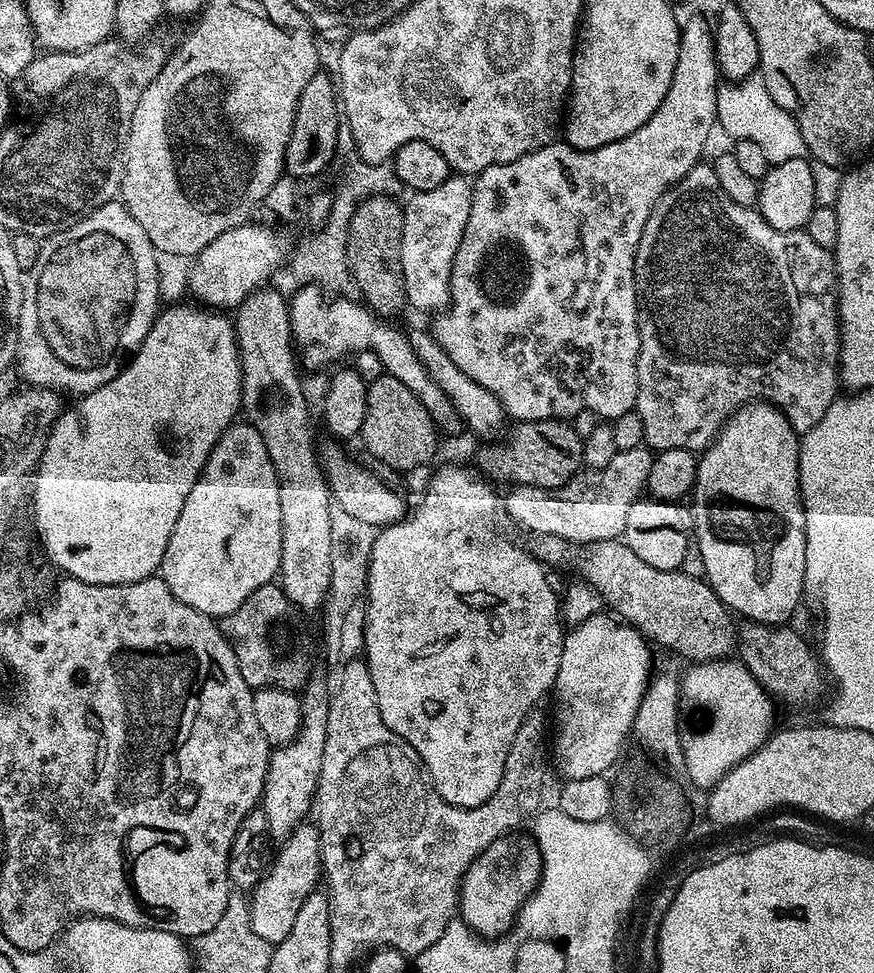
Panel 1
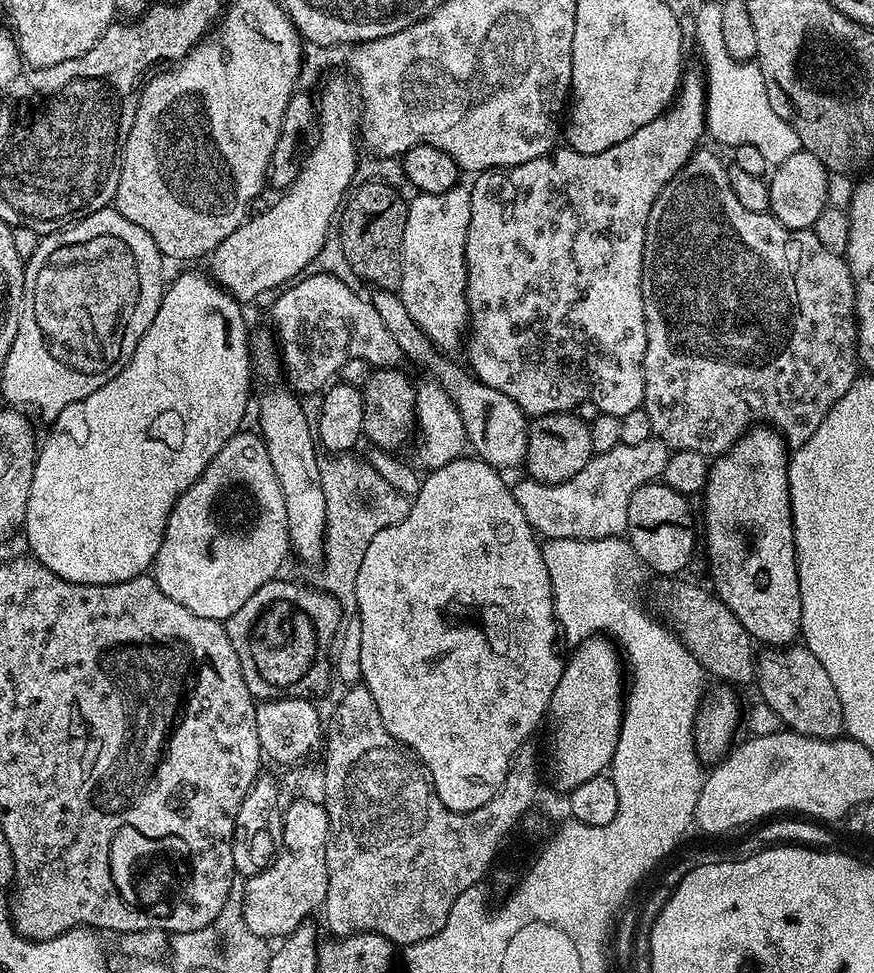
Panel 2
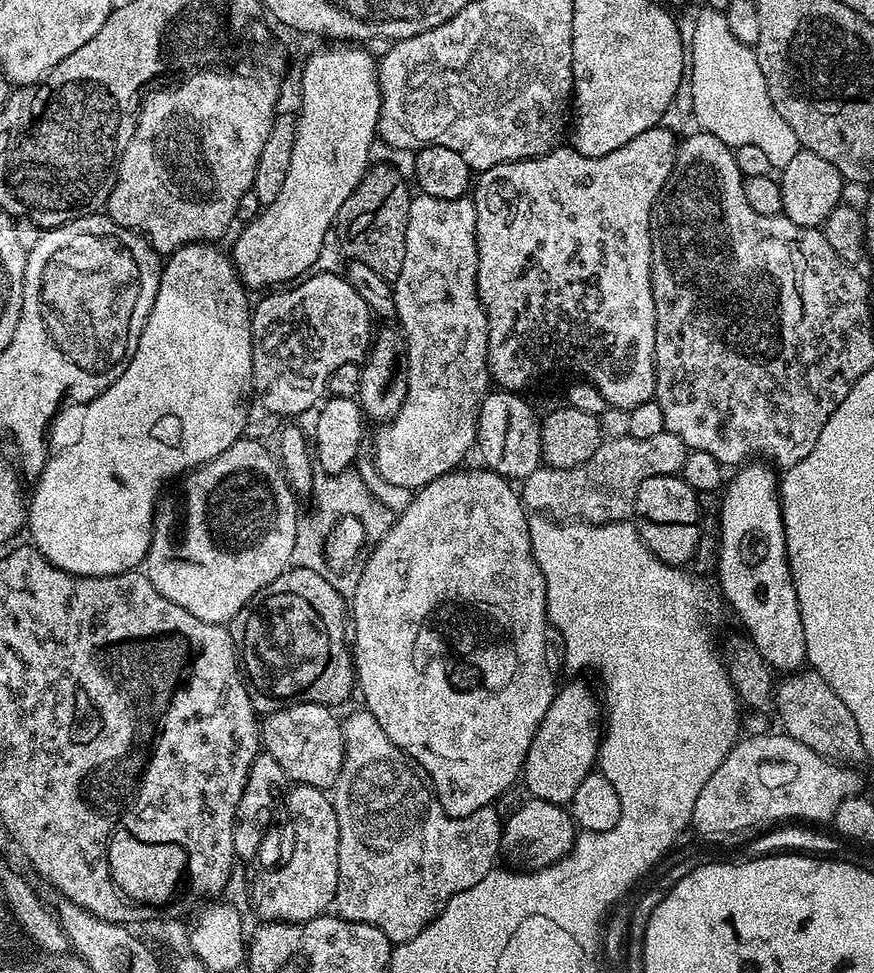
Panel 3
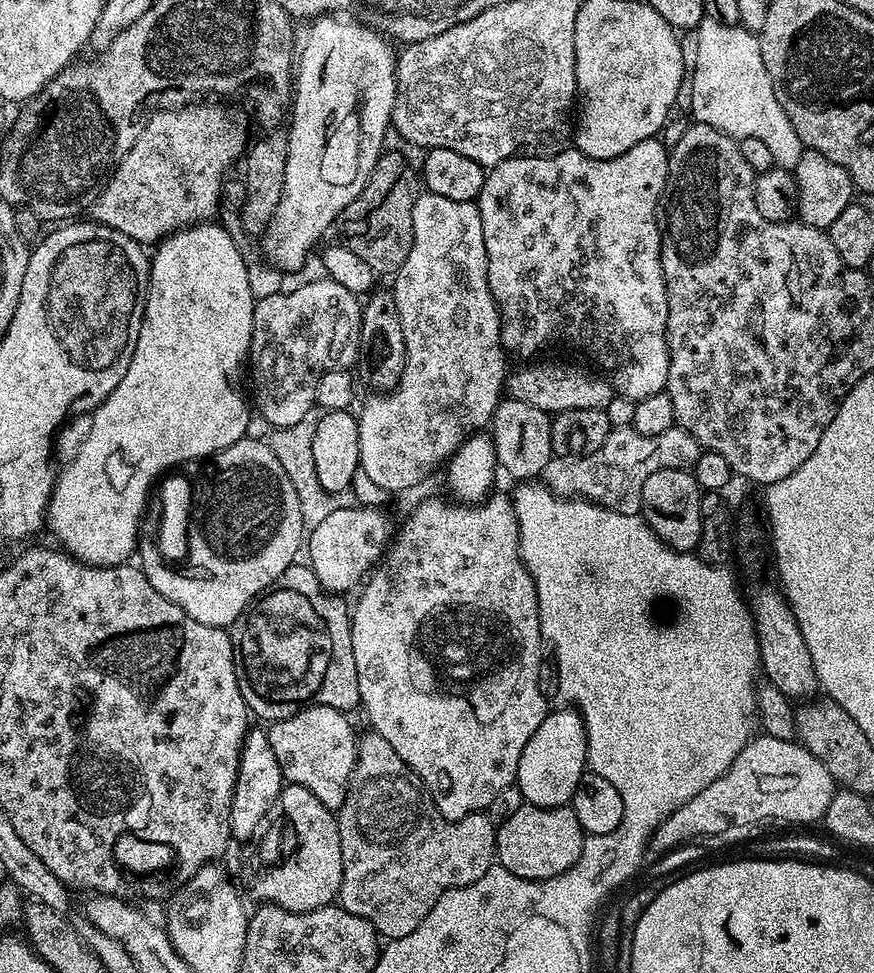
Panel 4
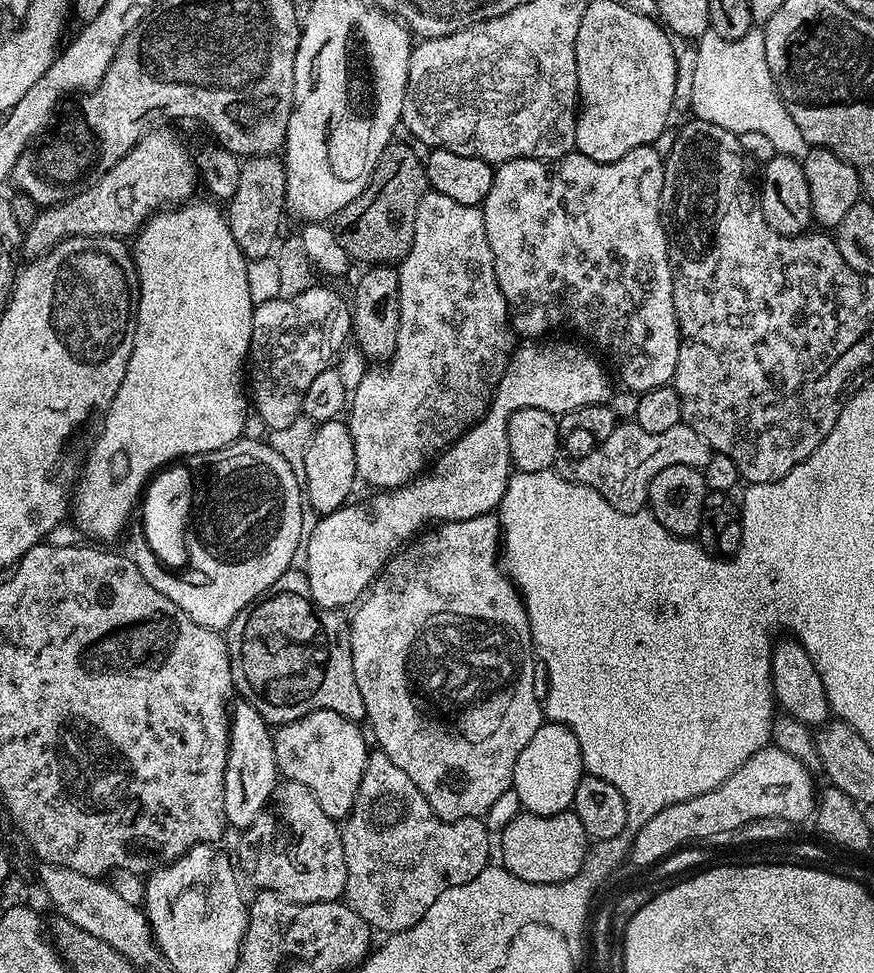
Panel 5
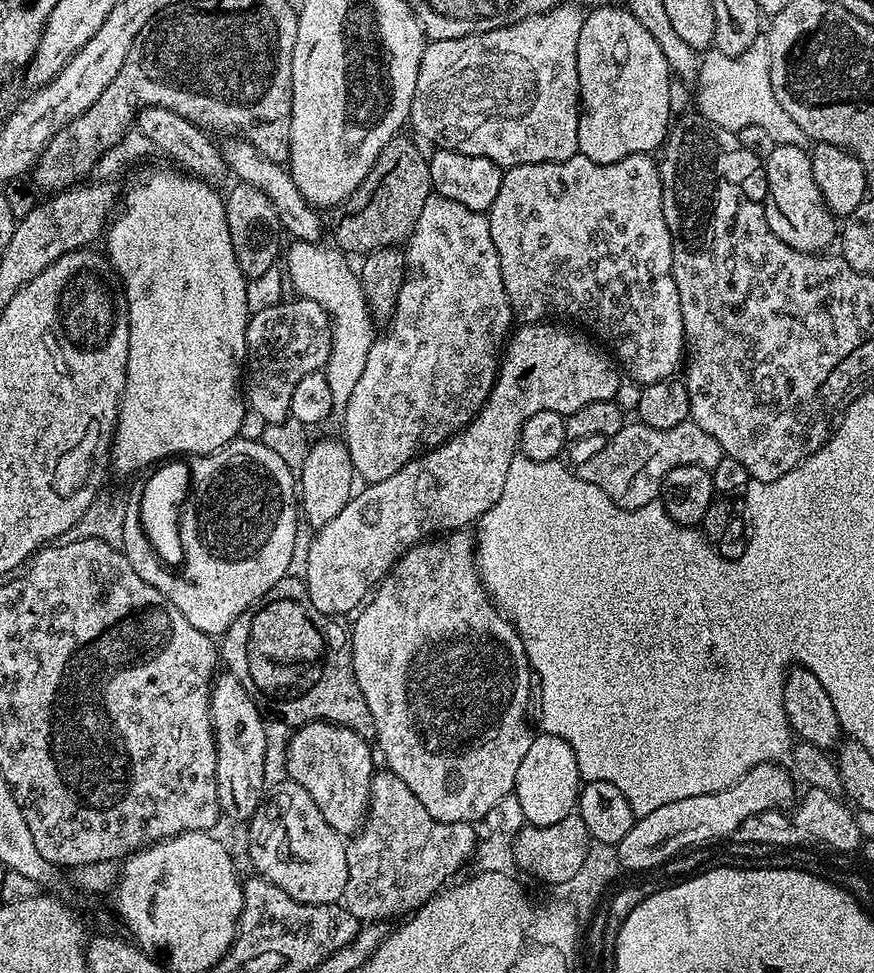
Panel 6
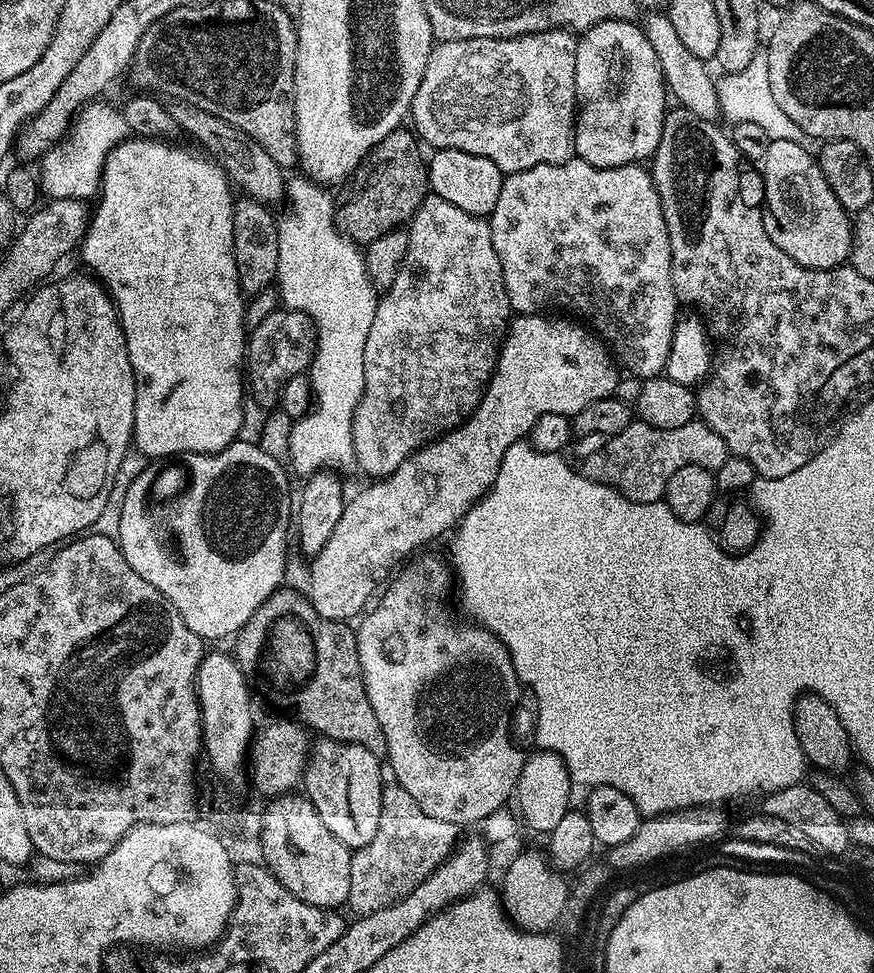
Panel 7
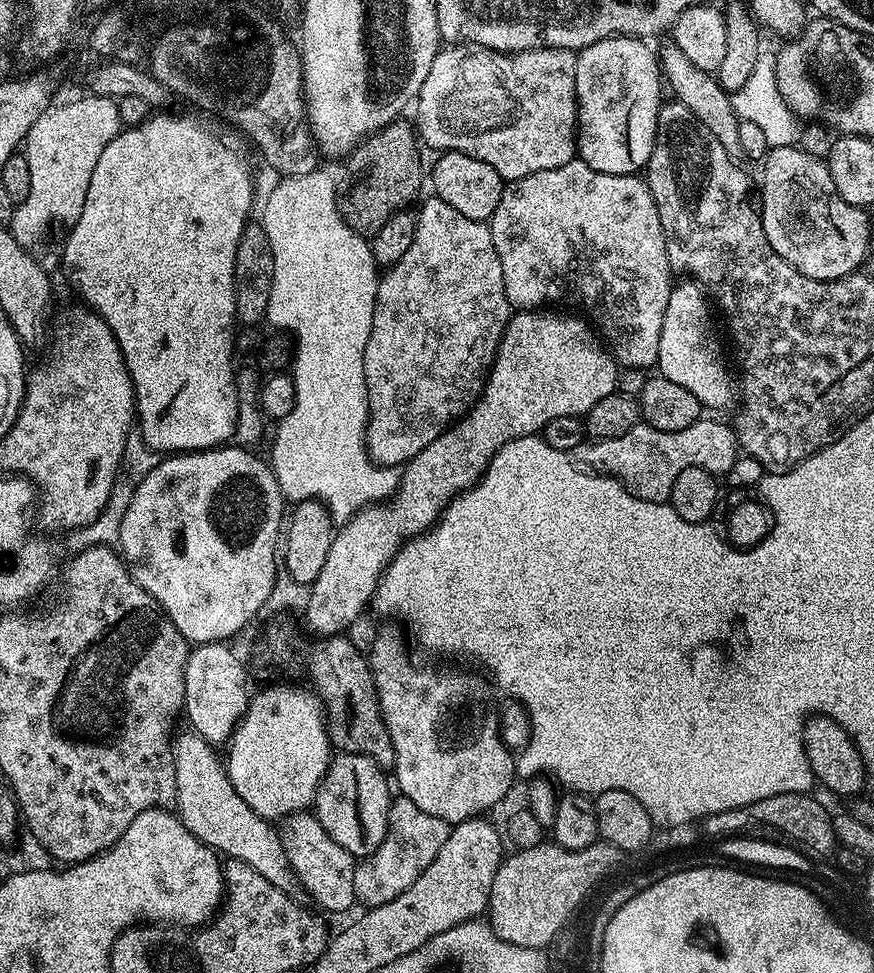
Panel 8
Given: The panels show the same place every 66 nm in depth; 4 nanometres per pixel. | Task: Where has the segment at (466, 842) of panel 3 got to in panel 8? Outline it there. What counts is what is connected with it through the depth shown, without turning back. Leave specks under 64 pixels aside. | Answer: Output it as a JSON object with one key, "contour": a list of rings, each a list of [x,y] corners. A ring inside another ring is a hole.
{"contour":[[[397,795],[390,806],[388,833],[382,846],[378,846],[374,854],[363,857],[354,870],[354,894],[357,901],[361,905],[364,903],[365,909],[377,908],[386,902],[394,902],[398,894],[410,890],[426,866],[434,862],[438,850],[442,850],[449,831],[450,825],[445,820],[426,814],[426,810],[418,810],[410,798]]]}

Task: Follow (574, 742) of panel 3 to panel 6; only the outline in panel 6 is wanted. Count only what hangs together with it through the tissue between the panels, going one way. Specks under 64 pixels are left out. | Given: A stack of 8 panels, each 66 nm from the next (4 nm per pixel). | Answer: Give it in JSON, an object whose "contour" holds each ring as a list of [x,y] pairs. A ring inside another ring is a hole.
{"contour":[[[547,734],[533,735],[530,750],[526,750],[521,764],[518,766],[516,794],[522,806],[525,825],[534,827],[553,826],[562,818],[575,813],[580,799],[582,777],[578,770],[578,760],[574,758],[574,750],[562,738]]]}

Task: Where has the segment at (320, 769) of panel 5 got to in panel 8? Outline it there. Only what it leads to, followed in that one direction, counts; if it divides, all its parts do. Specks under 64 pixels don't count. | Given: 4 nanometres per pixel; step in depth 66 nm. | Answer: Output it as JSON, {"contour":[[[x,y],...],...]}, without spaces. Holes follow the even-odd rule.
{"contour":[[[340,752],[333,755],[332,763],[324,781],[316,789],[314,815],[320,824],[354,858],[374,854],[388,833],[388,815],[394,799],[390,780],[385,769],[379,768],[376,761],[361,752]]]}

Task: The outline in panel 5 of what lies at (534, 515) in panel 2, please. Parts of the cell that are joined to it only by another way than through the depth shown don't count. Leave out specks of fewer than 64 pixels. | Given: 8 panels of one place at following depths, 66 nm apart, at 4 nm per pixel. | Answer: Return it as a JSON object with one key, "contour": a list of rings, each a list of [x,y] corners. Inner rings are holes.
{"contour":[[[620,422],[610,434],[610,438],[601,440],[592,447],[596,448],[590,449],[573,466],[572,472],[570,471],[571,479],[575,483],[585,484],[594,490],[598,490],[598,494],[602,494],[602,498],[606,498],[606,502],[610,502],[610,506],[614,506],[614,510],[619,512],[638,512],[647,505],[648,487],[654,478],[654,474],[658,474],[658,470],[666,470],[666,466],[682,466],[683,464],[702,470],[714,455],[712,447],[704,441],[702,434],[690,430],[690,426],[683,422],[678,426],[673,426],[670,430],[665,430],[663,434],[649,434],[635,422]]]}

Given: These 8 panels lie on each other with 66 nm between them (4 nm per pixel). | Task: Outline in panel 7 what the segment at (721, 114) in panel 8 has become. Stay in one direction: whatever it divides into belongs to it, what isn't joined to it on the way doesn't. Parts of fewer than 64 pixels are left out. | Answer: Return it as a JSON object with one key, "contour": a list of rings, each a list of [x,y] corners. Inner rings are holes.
{"contour":[[[653,10],[643,17],[642,27],[646,34],[646,42],[654,49],[658,58],[658,66],[664,75],[665,89],[676,99],[675,103],[681,108],[698,114],[698,118],[715,121],[720,116],[720,103],[714,76],[708,73],[709,65],[699,60],[678,38],[674,31],[674,22],[663,11]]]}

